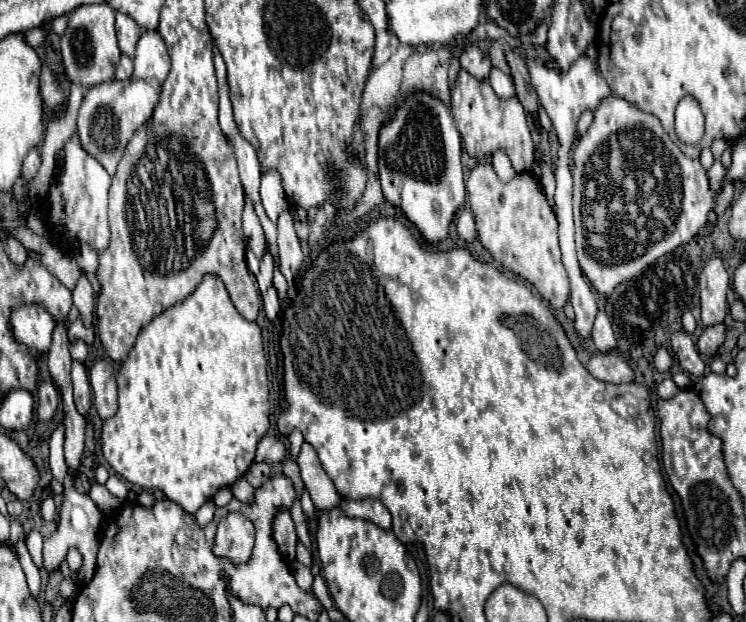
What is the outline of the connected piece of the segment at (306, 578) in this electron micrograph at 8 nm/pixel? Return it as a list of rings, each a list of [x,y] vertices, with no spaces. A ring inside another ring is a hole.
[[[290,562],[292,564],[292,570],[294,570],[294,578],[298,582],[298,586],[306,592],[312,592],[312,582],[314,582],[314,576],[310,572],[310,568],[302,566],[300,562]]]

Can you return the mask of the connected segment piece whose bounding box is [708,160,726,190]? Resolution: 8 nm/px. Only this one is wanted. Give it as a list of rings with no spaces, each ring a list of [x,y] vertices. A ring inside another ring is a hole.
[[[715,160],[712,168],[708,170],[708,178],[710,178],[710,184],[712,184],[712,188],[714,188],[714,190],[718,190],[718,188],[720,188],[720,178],[722,178],[722,176],[724,176],[724,172],[726,172],[726,168],[724,168],[724,166],[717,165],[722,165],[720,160]]]

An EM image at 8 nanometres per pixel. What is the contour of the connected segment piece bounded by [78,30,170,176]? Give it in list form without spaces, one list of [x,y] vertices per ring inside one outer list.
[[[156,30],[144,32],[136,46],[132,80],[104,82],[92,86],[86,92],[78,112],[78,136],[82,138],[84,150],[92,154],[106,168],[110,176],[114,176],[116,166],[122,160],[124,148],[138,130],[138,126],[144,126],[150,120],[152,110],[160,98],[162,84],[168,76],[168,70],[170,70],[170,56],[162,36]]]

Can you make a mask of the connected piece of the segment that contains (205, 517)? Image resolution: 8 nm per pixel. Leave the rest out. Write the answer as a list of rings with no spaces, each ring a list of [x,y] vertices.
[[[210,500],[210,502],[206,502],[198,512],[196,512],[196,522],[200,524],[200,526],[206,526],[210,520],[212,520],[212,516],[214,516],[214,510],[216,510],[216,506],[214,506],[214,502]]]

